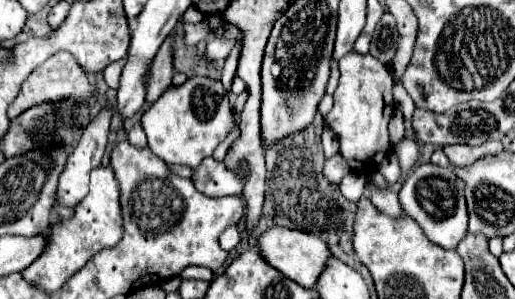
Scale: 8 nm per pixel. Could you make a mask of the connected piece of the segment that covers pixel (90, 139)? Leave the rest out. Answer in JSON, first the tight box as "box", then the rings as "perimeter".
{"box":[57,105,113,207],"perimeter":[[[105,105],[91,121],[89,125],[83,129],[77,147],[73,149],[73,153],[67,159],[67,165],[59,177],[59,187],[57,187],[57,199],[61,205],[65,207],[75,207],[89,191],[89,173],[91,169],[95,169],[101,163],[101,157],[105,153],[105,145],[107,145],[107,133],[109,133],[109,125],[111,125],[111,117],[113,117],[113,107]]]}

